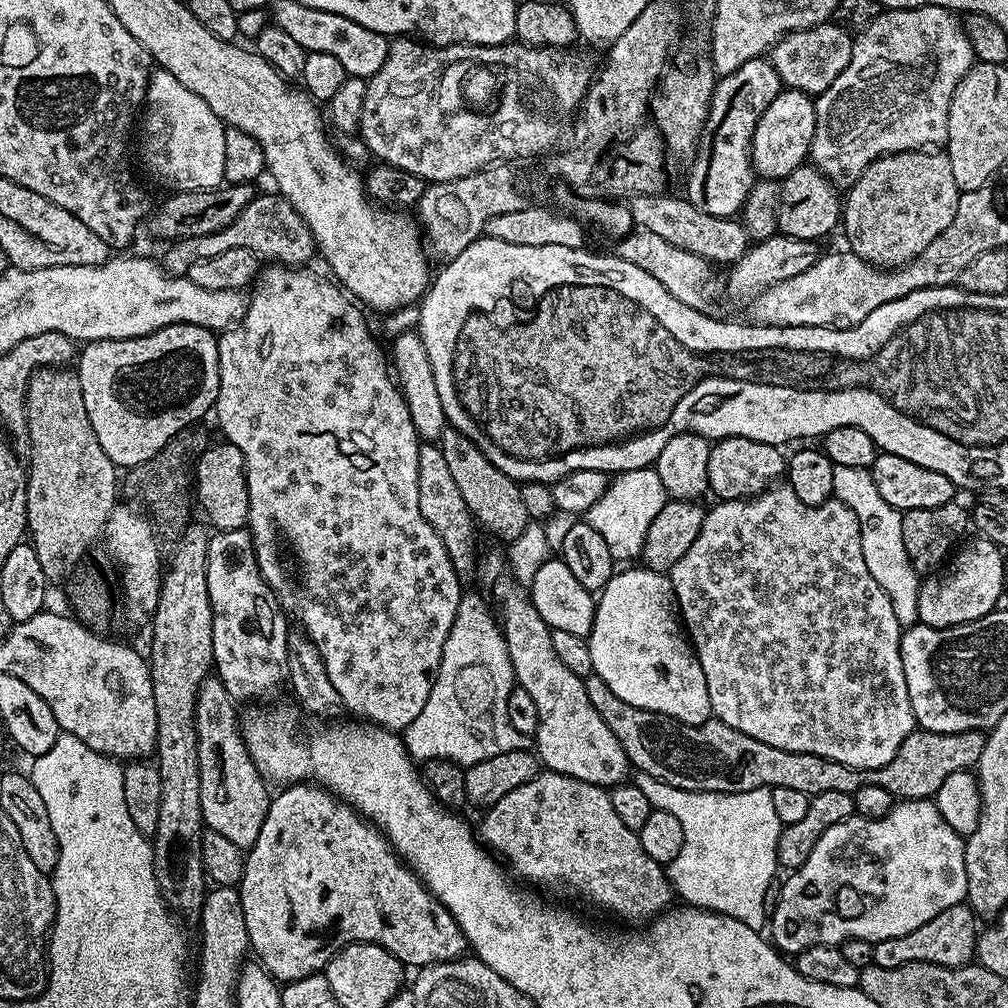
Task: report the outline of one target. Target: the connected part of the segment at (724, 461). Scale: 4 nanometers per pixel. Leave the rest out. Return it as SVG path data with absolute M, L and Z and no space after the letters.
M731 436L712 444L710 462L706 462L708 492L721 500L749 500L773 487L785 475L786 456L777 445L754 442L754 438Z

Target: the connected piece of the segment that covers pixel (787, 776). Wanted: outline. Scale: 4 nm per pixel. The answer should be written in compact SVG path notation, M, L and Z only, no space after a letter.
M595 674L585 679L584 685L594 710L598 710L602 722L610 726L614 738L622 744L622 750L626 750L631 767L636 772L644 772L670 786L691 792L745 792L786 786L811 798L829 790L852 794L859 788L870 787L890 790L897 801L927 800L935 797L950 774L975 769L985 738L984 732L938 734L913 730L886 766L857 770L818 754L766 746L766 742L758 742L758 738L750 738L715 718L708 719L705 724L679 724L653 712L638 710L622 702L622 698L618 698L618 694L614 694L614 690Z

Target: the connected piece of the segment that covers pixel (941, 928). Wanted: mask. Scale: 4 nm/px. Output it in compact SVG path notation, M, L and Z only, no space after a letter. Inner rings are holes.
M967 903L955 904L950 906L950 910L942 910L938 918L930 918L926 926L918 926L918 930L910 930L910 934L875 941L872 963L893 968L910 962L930 962L947 968L961 968L963 964L973 963L978 935L976 923L978 917Z

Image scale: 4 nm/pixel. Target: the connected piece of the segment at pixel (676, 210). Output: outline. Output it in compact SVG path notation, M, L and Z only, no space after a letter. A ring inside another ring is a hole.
M669 194L655 196L633 196L627 201L630 214L637 229L658 234L670 246L678 246L678 250L688 250L698 258L708 261L713 266L731 266L744 257L750 247L750 241L739 219L727 216L714 216L698 210L687 198L680 200Z

